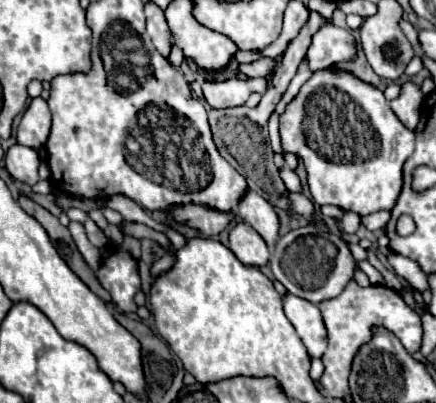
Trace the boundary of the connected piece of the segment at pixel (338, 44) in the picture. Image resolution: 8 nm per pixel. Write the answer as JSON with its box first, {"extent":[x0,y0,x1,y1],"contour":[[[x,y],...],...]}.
{"extent":[307,25,357,71],"contour":[[[323,25],[315,35],[307,51],[309,69],[319,71],[337,63],[347,63],[357,59],[357,43],[349,29],[339,29],[335,25]]]}

